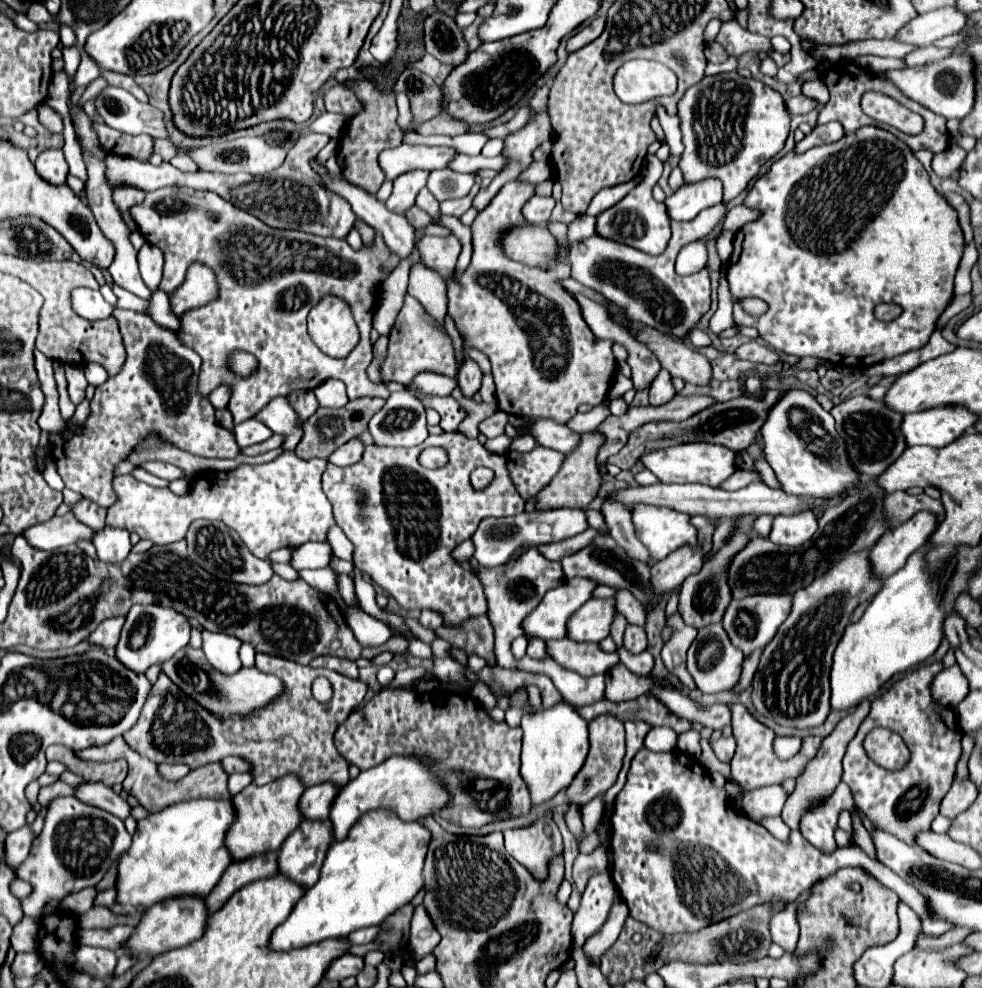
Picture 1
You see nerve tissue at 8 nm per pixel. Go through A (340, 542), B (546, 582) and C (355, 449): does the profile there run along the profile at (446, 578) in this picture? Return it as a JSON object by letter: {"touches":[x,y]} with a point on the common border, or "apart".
{"A":{"touches":[348,539]},"B":{"touches":[483,590]},"C":{"touches":[347,466]}}

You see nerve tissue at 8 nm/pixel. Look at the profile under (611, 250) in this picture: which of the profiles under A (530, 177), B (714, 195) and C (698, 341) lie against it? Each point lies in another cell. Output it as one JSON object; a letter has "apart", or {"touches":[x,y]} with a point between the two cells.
{"A":"apart","B":{"touches":[697,215]},"C":{"touches":[690,331]}}

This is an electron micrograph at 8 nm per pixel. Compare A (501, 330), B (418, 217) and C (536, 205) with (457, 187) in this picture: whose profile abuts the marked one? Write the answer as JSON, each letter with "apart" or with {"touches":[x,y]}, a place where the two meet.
{"A":"apart","B":"apart","C":"apart"}

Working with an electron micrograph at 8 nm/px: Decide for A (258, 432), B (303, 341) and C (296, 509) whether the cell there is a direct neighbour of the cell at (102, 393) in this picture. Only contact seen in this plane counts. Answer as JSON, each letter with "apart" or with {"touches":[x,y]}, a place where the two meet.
{"A":{"touches":[235,439]},"B":{"touches":[201,362]},"C":{"touches":[115,492]}}

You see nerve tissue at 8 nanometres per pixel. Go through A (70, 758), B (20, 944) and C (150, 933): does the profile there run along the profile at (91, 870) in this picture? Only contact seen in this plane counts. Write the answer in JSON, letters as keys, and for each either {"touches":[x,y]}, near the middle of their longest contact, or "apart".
{"A":"apart","B":{"touches":[31,917]},"C":"apart"}

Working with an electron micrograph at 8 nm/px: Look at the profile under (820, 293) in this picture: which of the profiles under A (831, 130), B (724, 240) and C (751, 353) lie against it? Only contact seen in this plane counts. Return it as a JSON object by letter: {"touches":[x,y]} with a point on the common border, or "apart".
{"A":{"touches":[818,145]},"B":{"touches":[731,249]},"C":{"touches":[768,346]}}

